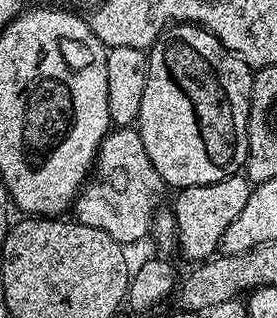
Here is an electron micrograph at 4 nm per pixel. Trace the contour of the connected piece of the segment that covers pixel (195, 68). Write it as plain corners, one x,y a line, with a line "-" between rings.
171,24
162,31
162,35
154,41
148,51
148,84
144,84
144,97
140,104
140,116
136,123
138,135
142,137
144,152
148,152
148,160
152,160
152,168
161,176
167,187
185,188
216,184
225,178
235,177
245,167
248,152
248,112
250,111
250,86
254,83
254,74
234,51
228,49
223,42
203,26
193,24

